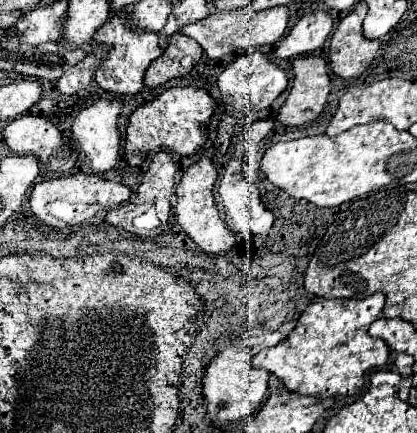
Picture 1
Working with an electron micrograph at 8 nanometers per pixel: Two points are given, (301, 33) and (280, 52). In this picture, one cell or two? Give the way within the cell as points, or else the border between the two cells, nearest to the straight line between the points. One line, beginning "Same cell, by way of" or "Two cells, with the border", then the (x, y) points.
Same cell, by way of (295, 48)

